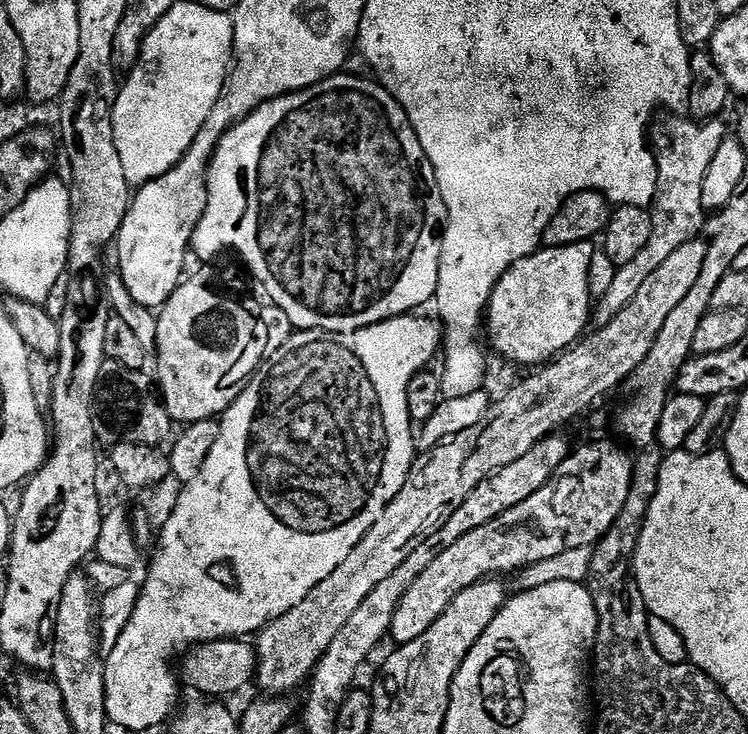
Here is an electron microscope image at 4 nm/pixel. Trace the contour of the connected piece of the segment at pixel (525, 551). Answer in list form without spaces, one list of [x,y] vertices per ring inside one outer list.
[[[596,440],[593,444],[584,444],[580,449],[573,451],[562,462],[562,466],[538,494],[530,494],[526,502],[518,502],[506,514],[494,518],[494,522],[486,522],[486,526],[478,526],[478,530],[470,530],[463,538],[458,538],[450,550],[442,550],[426,571],[414,581],[414,586],[406,590],[406,598],[398,602],[398,610],[394,610],[394,622],[390,633],[393,645],[409,644],[414,638],[422,638],[438,618],[470,586],[474,586],[480,580],[503,577],[503,572],[519,573],[529,568],[534,562],[542,562],[546,558],[555,558],[557,554],[563,554],[566,550],[578,550],[579,548],[591,549],[600,543],[614,526],[616,519],[622,514],[622,506],[626,506],[626,498],[630,498],[632,486],[632,466],[634,456],[627,447],[619,443],[611,444],[608,440]]]

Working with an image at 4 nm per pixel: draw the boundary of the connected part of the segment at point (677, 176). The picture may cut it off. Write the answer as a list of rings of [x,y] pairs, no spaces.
[[[687,118],[672,132],[668,140],[668,148],[659,149],[656,158],[658,170],[658,186],[656,197],[652,200],[652,237],[646,242],[645,248],[626,266],[617,268],[614,283],[604,296],[599,297],[594,308],[594,320],[597,325],[610,323],[615,316],[622,314],[630,302],[634,302],[634,294],[642,290],[642,285],[651,278],[667,262],[674,250],[686,246],[686,242],[697,239],[704,231],[706,213],[702,206],[702,184],[706,172],[722,146],[730,130],[720,118]]]

